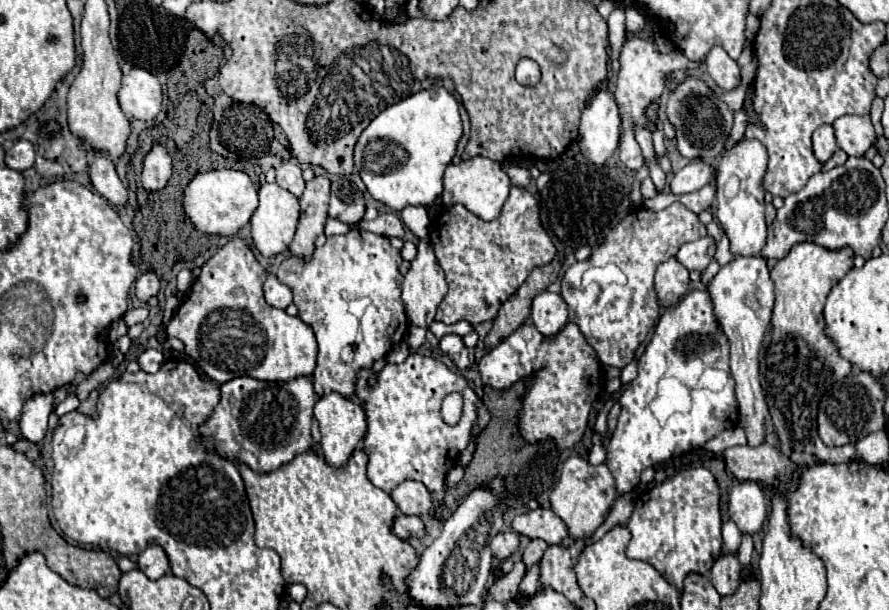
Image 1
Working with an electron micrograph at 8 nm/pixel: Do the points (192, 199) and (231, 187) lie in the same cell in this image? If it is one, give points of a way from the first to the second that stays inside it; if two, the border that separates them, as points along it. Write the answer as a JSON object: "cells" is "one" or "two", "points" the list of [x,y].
{"cells":"one","points":[[212,197]]}

